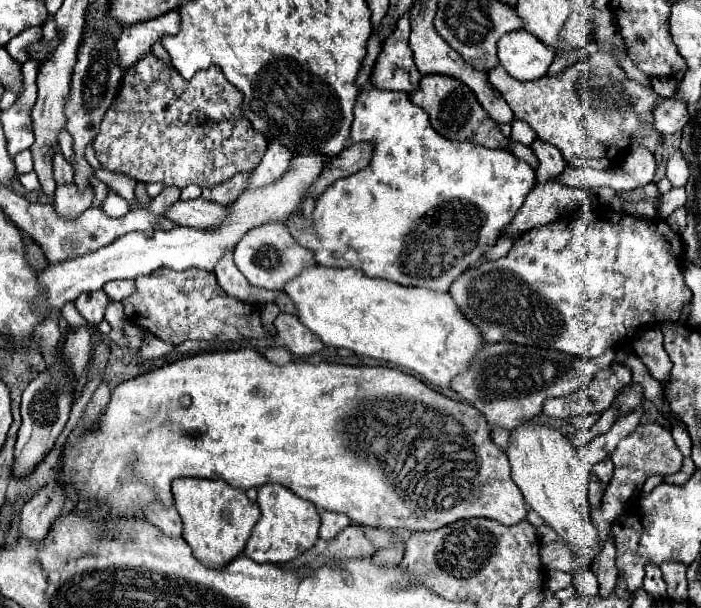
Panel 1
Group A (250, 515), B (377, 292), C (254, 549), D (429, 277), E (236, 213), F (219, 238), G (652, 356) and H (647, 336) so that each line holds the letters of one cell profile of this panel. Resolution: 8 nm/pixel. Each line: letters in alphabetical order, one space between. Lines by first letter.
A
B
C
D
E F
G H

